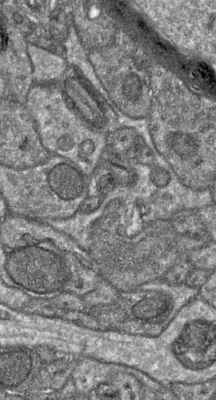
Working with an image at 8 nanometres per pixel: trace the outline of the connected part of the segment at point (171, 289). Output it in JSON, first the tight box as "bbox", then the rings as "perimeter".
{"bbox":[136,278,200,325],"perimeter":[[[162,278],[143,283],[136,290],[159,291],[170,297],[172,307],[167,317],[162,321],[164,325],[167,322],[170,323],[183,306],[199,297],[200,292],[199,287],[190,287],[185,282],[181,284],[169,284]]]}

